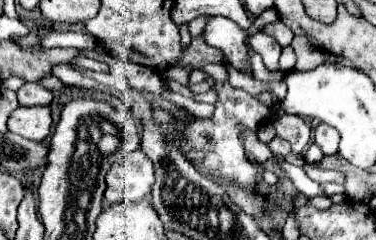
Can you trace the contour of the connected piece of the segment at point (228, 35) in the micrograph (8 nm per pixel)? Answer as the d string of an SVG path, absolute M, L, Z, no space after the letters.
M215 16L205 28L205 42L213 48L223 50L227 64L247 76L253 76L247 52L247 32L241 30L233 20Z

